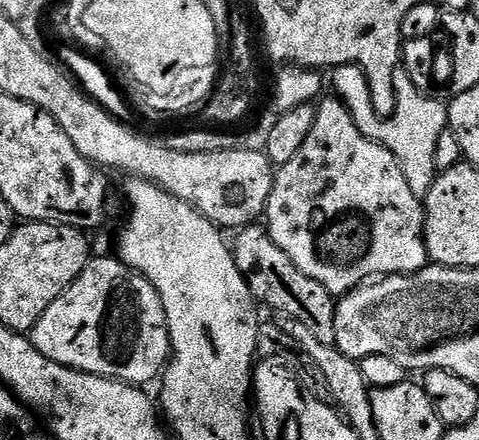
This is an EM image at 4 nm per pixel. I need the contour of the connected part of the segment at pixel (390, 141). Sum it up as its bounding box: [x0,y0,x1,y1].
[333,65,449,197]

